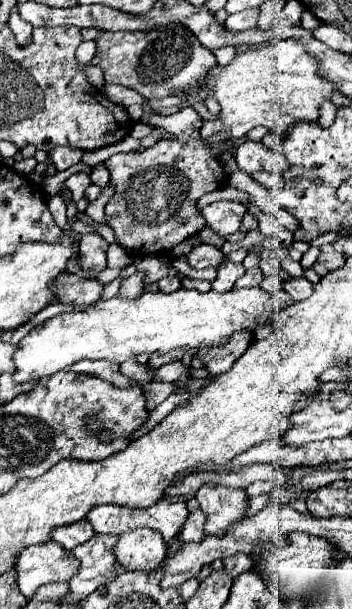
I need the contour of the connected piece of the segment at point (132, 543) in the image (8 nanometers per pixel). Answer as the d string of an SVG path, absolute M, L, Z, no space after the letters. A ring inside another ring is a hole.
M133 529L119 537L115 545L117 561L127 569L157 569L167 555L167 543L159 531Z

